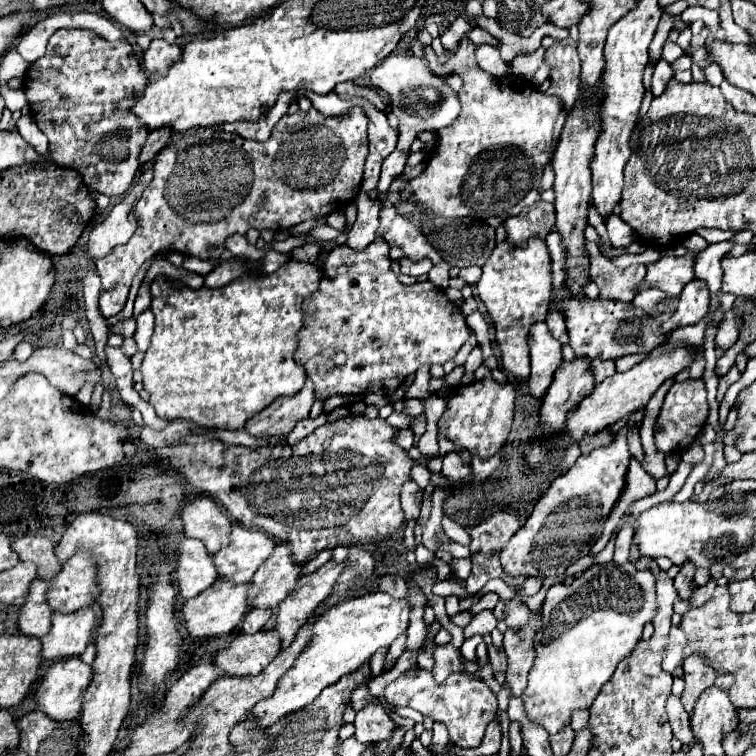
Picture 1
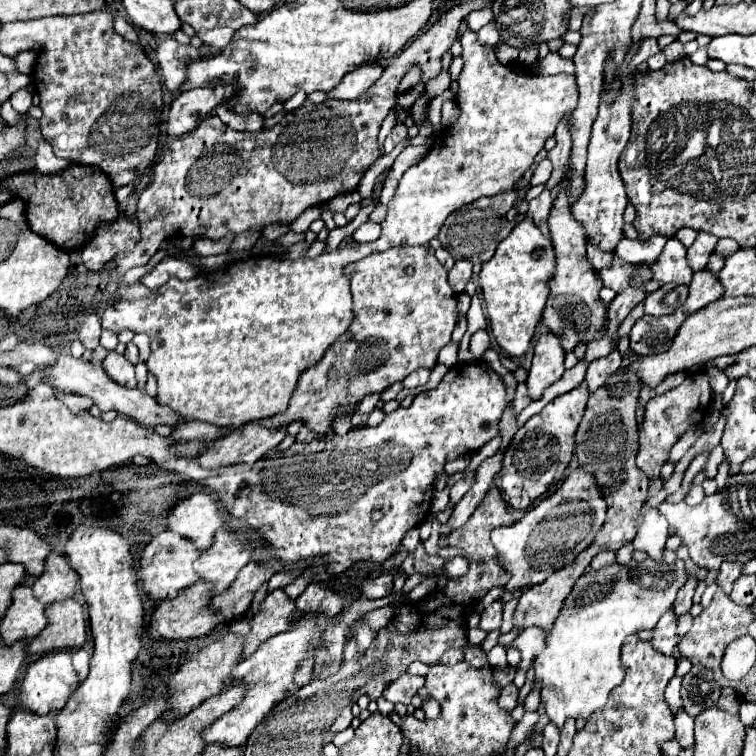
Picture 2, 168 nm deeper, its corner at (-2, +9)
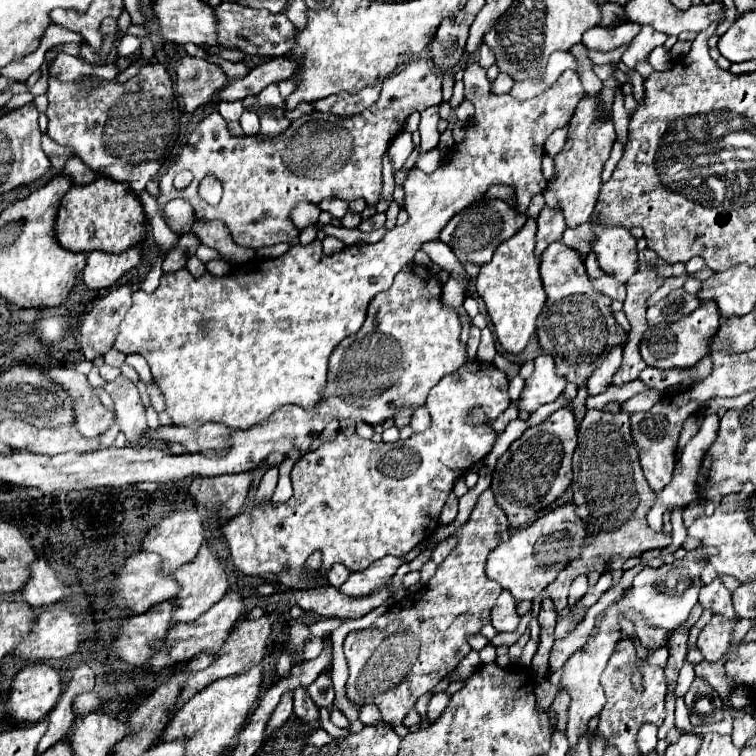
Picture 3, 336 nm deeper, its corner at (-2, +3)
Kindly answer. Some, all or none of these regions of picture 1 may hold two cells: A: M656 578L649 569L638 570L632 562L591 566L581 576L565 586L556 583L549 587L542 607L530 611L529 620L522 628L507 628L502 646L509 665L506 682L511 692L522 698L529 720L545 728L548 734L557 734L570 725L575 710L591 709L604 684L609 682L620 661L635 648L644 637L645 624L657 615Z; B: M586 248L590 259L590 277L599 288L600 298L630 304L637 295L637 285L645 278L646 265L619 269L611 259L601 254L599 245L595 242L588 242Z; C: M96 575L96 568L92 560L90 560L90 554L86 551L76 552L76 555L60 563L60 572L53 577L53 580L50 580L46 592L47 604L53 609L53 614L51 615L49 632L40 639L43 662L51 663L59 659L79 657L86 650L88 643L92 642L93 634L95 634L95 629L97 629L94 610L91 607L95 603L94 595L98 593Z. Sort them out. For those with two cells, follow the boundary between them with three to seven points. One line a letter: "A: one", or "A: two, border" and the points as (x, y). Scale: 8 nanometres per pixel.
A: two, border (542, 607), (541, 626), (533, 639), (535, 657), (521, 696)
B: one
C: two, border (90, 606), (80, 607), (69, 613), (53, 611)

